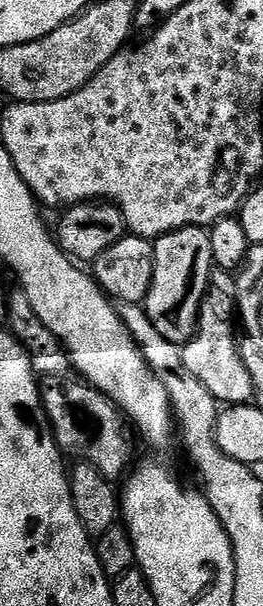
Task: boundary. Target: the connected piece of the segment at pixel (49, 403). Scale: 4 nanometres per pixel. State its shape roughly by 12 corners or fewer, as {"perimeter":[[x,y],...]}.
{"perimeter":[[86,381],[41,387],[59,450],[108,480],[136,462],[127,416]]}

